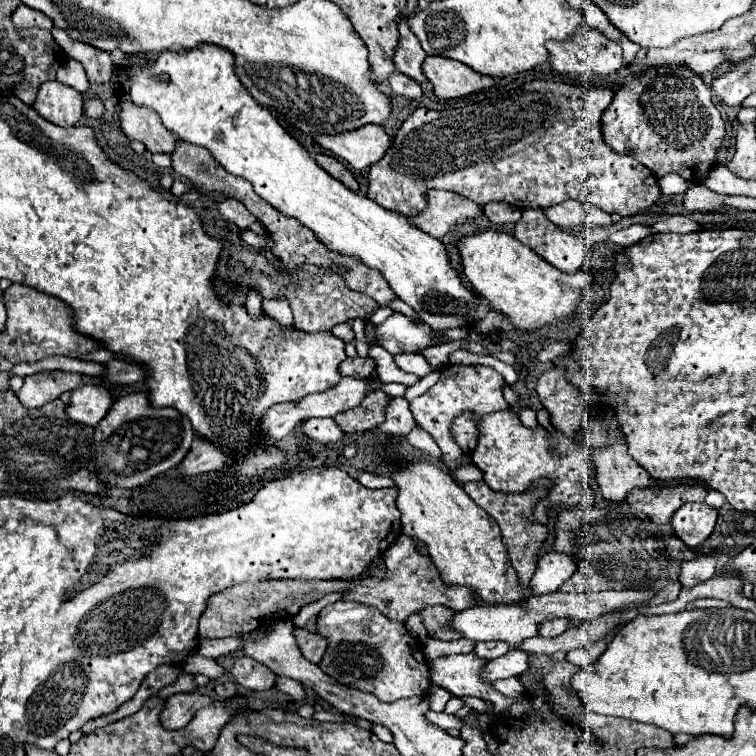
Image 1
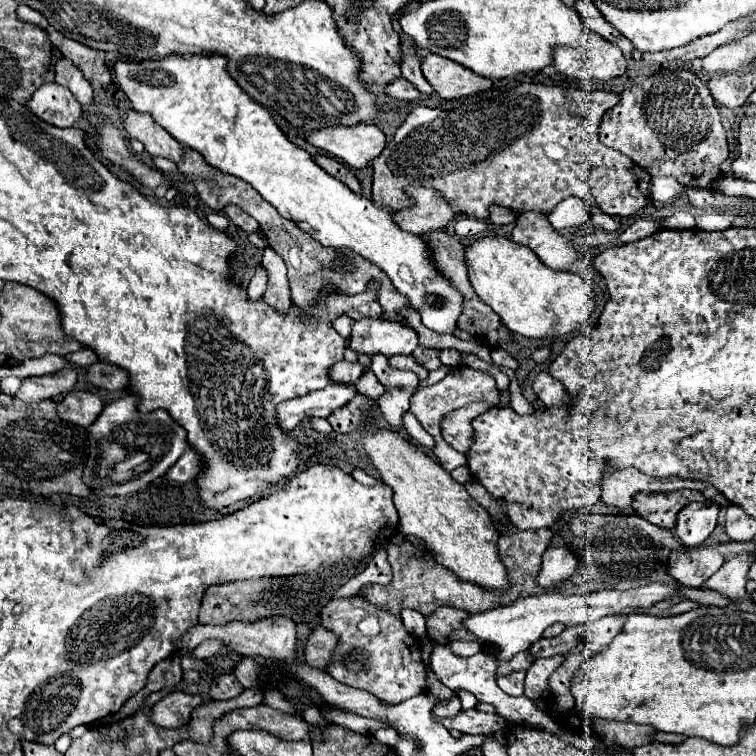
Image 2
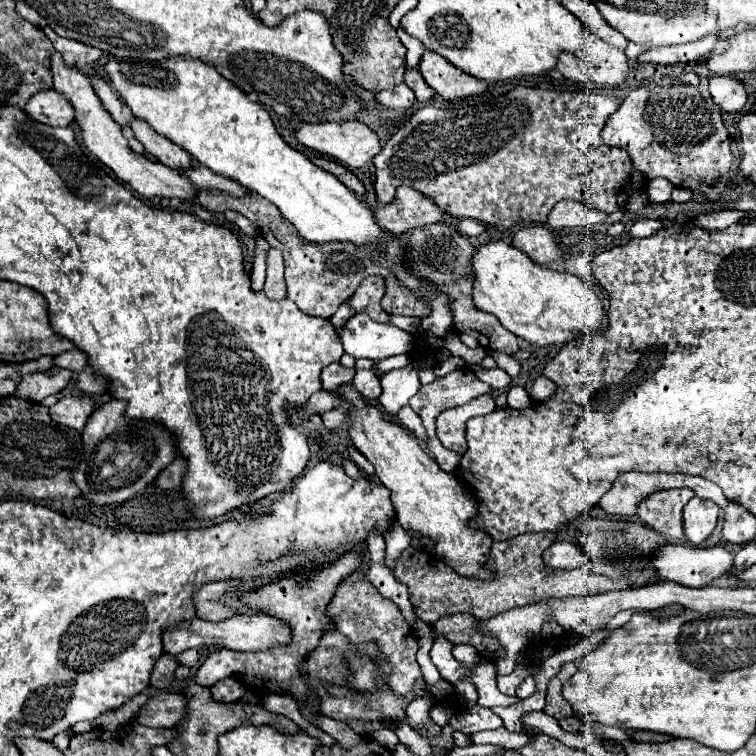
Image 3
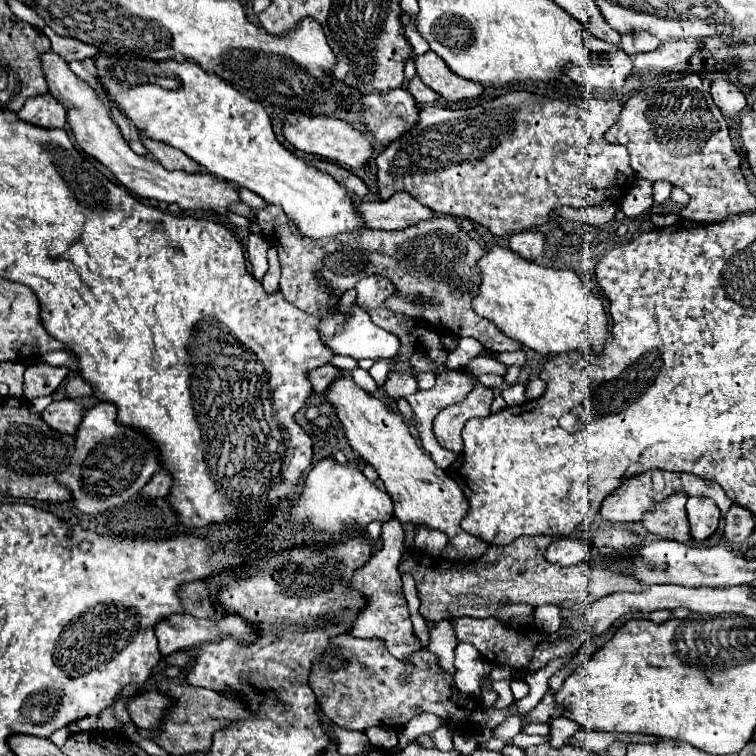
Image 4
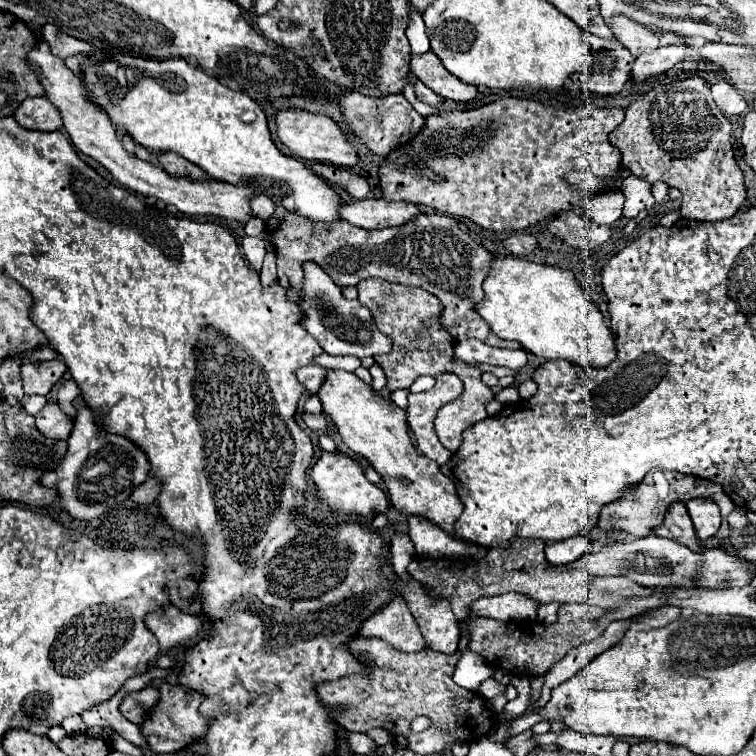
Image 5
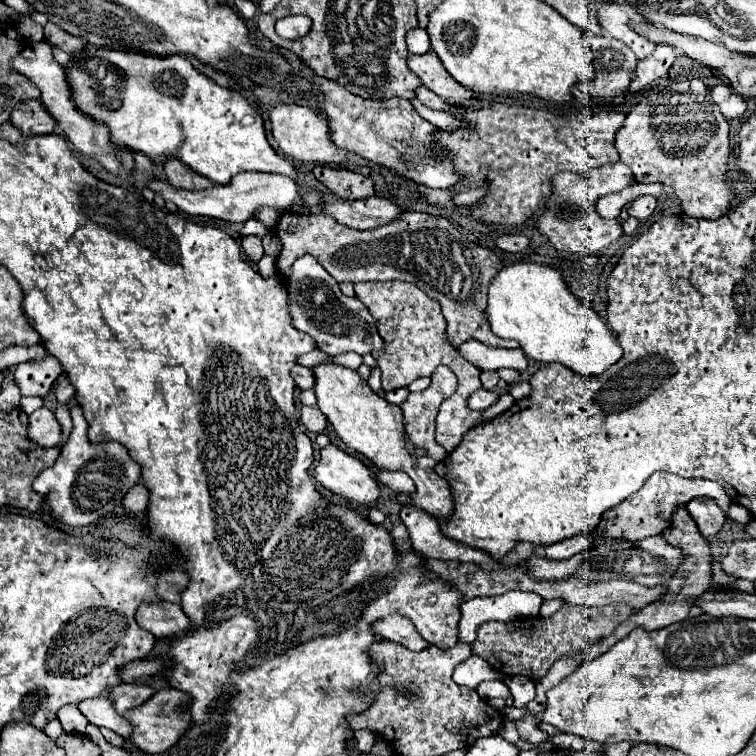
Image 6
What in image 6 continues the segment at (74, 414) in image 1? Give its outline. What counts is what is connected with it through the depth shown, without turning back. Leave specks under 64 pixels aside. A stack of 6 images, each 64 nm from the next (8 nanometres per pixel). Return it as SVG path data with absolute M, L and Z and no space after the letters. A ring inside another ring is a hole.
M42 406L34 414L30 414L28 438L44 448L58 446L62 442L62 426L60 426L54 410Z

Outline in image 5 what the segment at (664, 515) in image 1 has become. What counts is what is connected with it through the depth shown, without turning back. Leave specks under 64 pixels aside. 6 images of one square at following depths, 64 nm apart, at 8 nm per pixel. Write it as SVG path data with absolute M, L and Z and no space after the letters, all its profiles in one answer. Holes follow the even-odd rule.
M682 502L670 504L662 524L658 524L658 528L654 528L654 534L676 540L676 542L682 542L690 550L696 550L696 552L702 550L702 542L696 538L692 520L690 520L688 510L686 510L686 506Z

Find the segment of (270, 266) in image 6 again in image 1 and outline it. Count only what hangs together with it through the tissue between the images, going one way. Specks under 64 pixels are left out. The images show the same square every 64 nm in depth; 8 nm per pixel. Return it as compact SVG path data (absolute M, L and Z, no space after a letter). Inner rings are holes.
M264 300L262 308L264 308L264 314L274 318L280 326L284 326L284 328L294 326L294 318L292 318L292 310L288 306L288 302L284 302L284 300Z

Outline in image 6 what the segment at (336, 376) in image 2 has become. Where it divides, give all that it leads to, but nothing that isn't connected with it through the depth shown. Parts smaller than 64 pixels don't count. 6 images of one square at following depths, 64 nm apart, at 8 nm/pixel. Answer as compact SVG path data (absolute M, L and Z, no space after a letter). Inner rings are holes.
M296 366L296 368L292 368L292 378L294 378L294 382L296 382L296 386L300 388L300 390L308 390L308 388L314 388L314 372L310 370L310 368L306 368L306 366Z

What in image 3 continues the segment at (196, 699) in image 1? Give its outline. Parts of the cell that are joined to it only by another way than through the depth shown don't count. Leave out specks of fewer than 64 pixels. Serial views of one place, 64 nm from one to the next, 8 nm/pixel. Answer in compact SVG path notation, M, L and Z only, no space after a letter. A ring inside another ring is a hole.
M156 692L138 714L138 722L150 728L176 728L182 718L186 718L186 696L182 692Z

